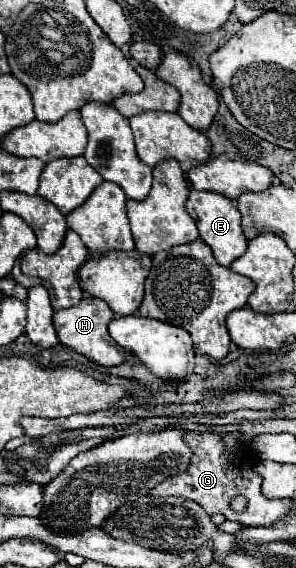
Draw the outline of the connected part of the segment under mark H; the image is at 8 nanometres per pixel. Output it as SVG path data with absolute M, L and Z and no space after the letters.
M85 297L81 299L77 305L69 307L69 309L59 309L55 311L55 317L53 317L53 325L55 325L55 331L59 335L59 341L85 355L87 359L99 363L99 365L105 365L105 367L111 367L111 365L119 365L125 361L125 351L123 347L119 347L111 335L107 333L107 325L109 321L113 319L113 311L109 309L109 305L97 297Z

